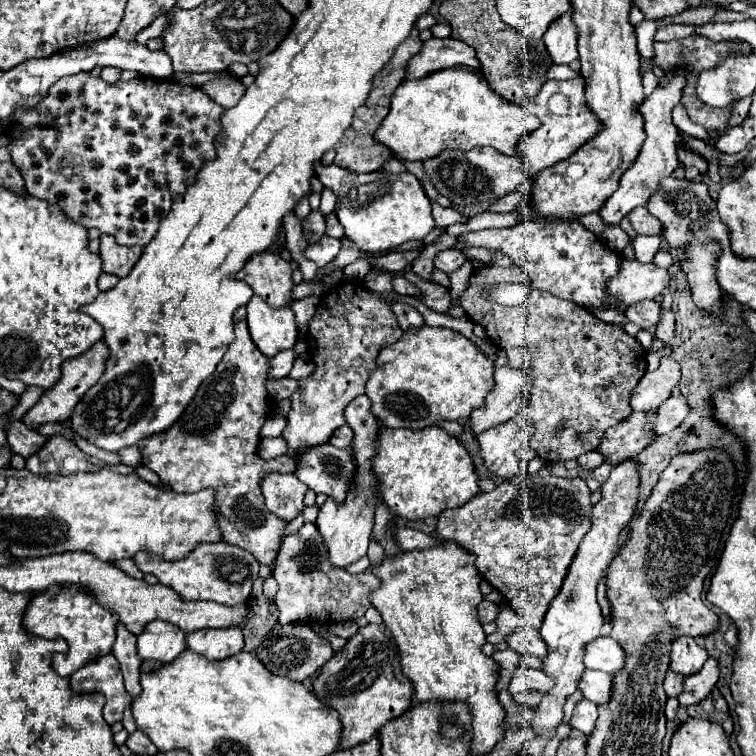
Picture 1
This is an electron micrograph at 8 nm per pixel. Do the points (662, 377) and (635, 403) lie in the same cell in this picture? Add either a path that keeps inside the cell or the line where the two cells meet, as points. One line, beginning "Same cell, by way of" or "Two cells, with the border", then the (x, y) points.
Same cell, by way of (651, 390)

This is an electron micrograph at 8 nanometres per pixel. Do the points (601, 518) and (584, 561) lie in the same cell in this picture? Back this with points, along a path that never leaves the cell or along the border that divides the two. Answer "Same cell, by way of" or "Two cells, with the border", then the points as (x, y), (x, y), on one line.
Same cell, by way of (597, 541)

